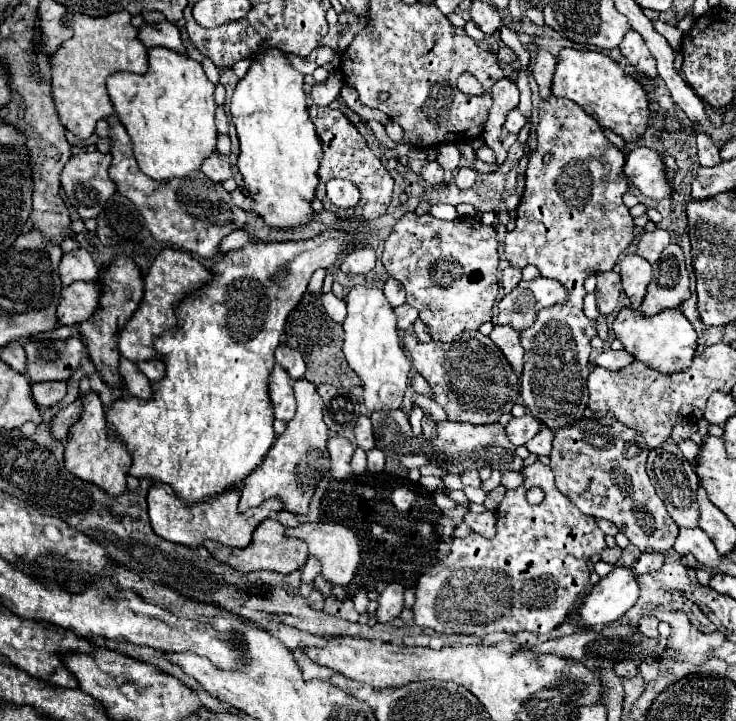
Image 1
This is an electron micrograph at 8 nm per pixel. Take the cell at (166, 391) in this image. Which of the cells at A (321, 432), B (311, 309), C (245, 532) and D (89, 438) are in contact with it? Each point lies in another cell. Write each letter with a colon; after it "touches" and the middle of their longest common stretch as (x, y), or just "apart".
A: touches (260, 463)
B: touches (288, 315)
C: touches (196, 503)
D: touches (117, 440)

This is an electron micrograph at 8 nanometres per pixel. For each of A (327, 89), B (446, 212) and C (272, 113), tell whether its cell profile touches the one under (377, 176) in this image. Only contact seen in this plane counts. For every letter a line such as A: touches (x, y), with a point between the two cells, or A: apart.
A: touches (320, 105)
B: apart
C: touches (322, 149)

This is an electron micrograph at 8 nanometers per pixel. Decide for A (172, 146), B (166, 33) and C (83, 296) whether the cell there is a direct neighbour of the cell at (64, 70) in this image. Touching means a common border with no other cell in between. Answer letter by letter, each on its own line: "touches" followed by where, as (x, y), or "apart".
A: touches (124, 71)
B: touches (140, 41)
C: apart

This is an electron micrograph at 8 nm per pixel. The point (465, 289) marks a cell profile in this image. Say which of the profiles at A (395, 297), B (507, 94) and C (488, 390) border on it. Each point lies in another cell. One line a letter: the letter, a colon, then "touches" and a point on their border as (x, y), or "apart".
A: touches (399, 283)
B: apart
C: touches (455, 338)

